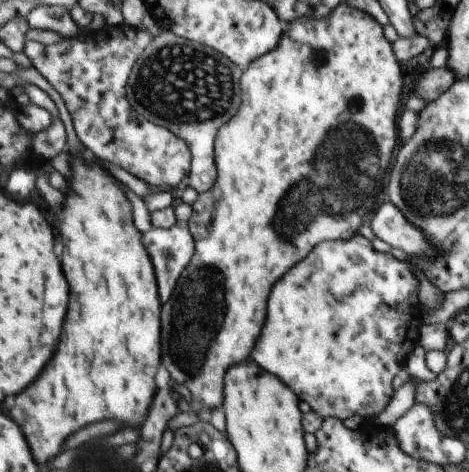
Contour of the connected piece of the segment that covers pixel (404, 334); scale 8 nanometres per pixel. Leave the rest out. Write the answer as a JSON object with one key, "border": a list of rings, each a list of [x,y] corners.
{"border":[[[355,234],[351,239],[322,241],[307,259],[303,259],[299,265],[295,265],[281,281],[275,285],[275,293],[271,293],[271,305],[269,305],[269,317],[267,317],[267,329],[263,329],[263,337],[259,337],[259,345],[255,345],[253,359],[263,365],[263,369],[275,373],[281,377],[291,389],[298,393],[302,401],[306,401],[312,411],[320,413],[322,418],[335,418],[343,421],[347,417],[359,415],[363,419],[369,419],[383,411],[385,405],[393,393],[391,381],[395,377],[395,371],[399,369],[399,363],[409,355],[409,352],[417,345],[419,339],[419,325],[422,325],[420,317],[420,305],[417,305],[417,277],[409,269],[407,263],[395,259],[389,252],[379,252],[371,246],[370,240],[361,234]]]}

